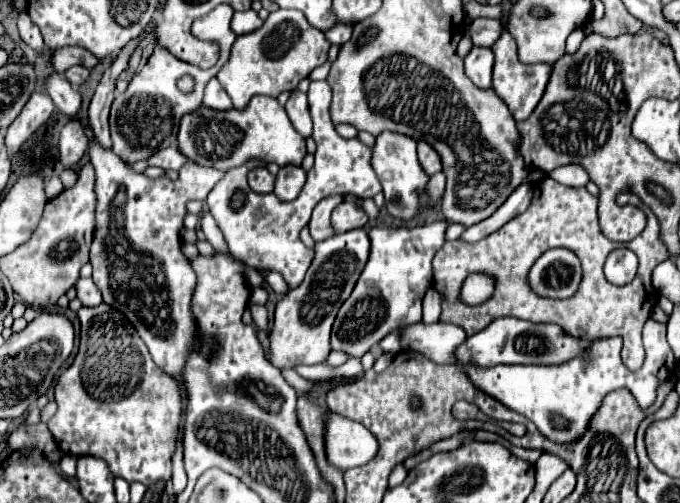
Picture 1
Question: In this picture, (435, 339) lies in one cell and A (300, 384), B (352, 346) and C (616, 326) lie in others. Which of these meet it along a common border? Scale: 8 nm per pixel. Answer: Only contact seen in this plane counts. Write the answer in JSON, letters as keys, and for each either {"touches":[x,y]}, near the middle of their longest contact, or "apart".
{"A":"apart","B":{"touches":[408,324]},"C":{"touches":[455,324]}}

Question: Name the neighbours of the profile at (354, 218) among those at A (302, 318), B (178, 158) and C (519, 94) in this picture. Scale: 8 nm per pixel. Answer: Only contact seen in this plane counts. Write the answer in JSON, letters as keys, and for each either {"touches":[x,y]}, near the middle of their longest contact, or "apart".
{"A":{"touches":[348,230]},"B":"apart","C":"apart"}

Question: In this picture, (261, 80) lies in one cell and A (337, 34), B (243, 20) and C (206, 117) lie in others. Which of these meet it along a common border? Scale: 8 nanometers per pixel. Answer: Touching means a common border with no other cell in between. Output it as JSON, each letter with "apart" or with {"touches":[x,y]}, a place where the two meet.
{"A":{"touches":[326,38]},"B":{"touches":[252,30]},"C":{"touches":[252,98]}}

